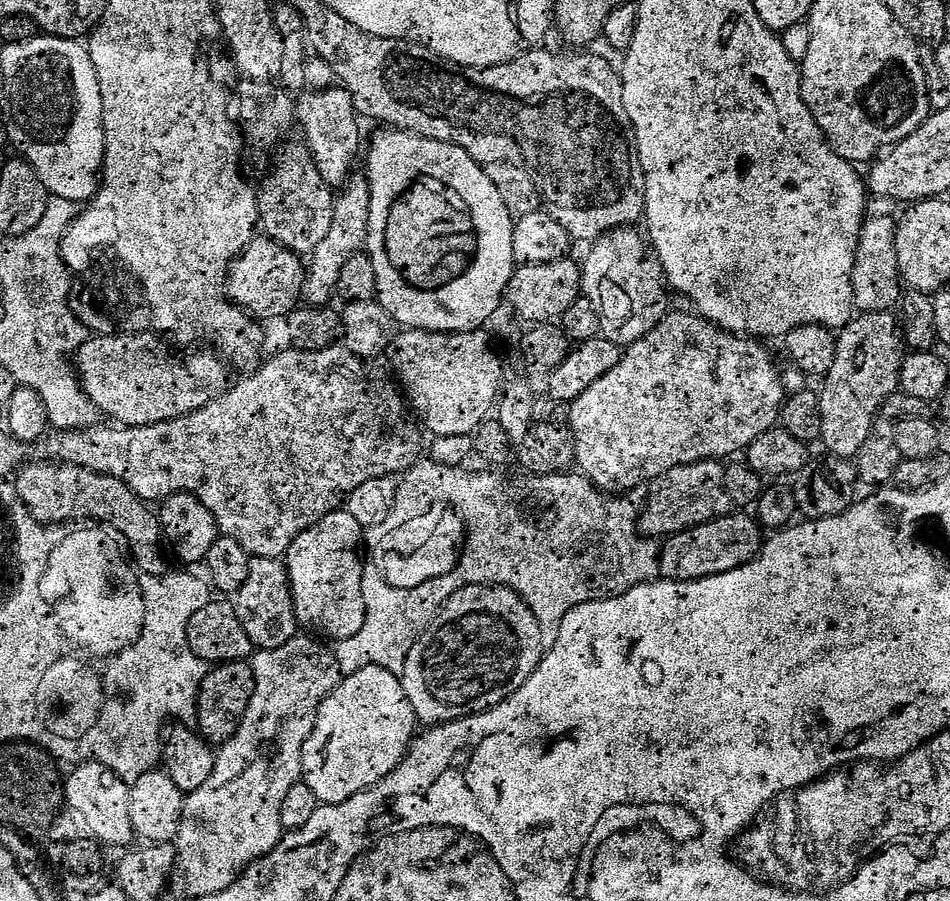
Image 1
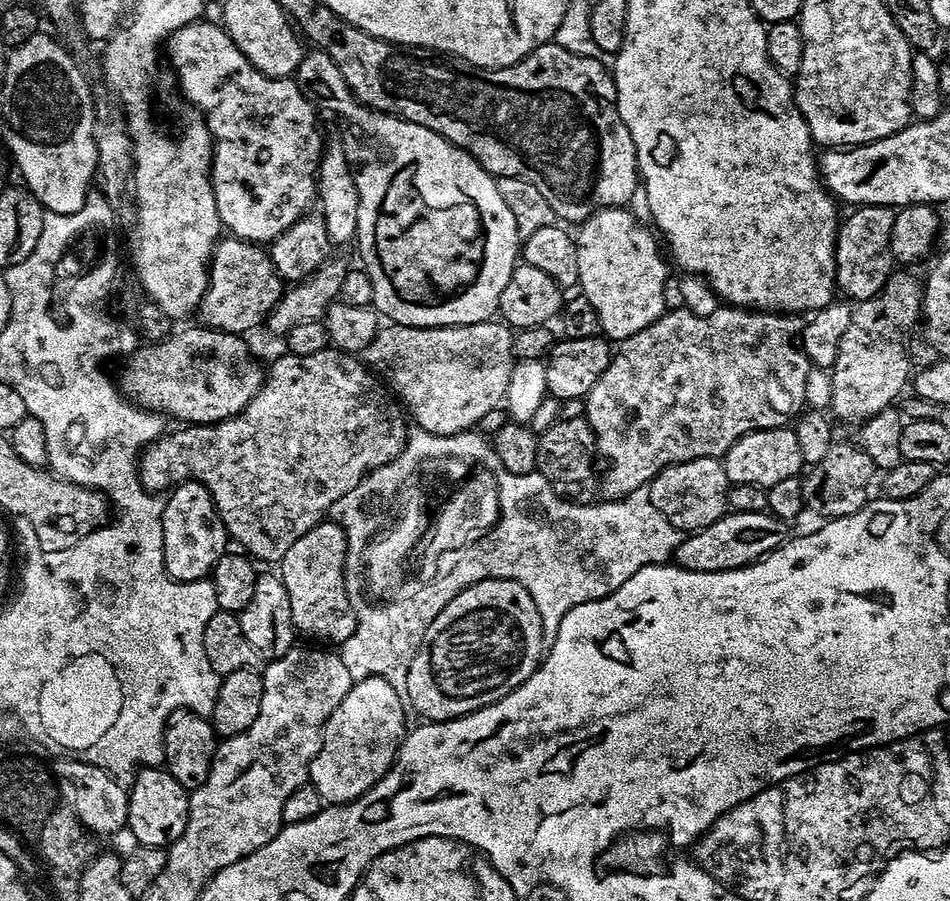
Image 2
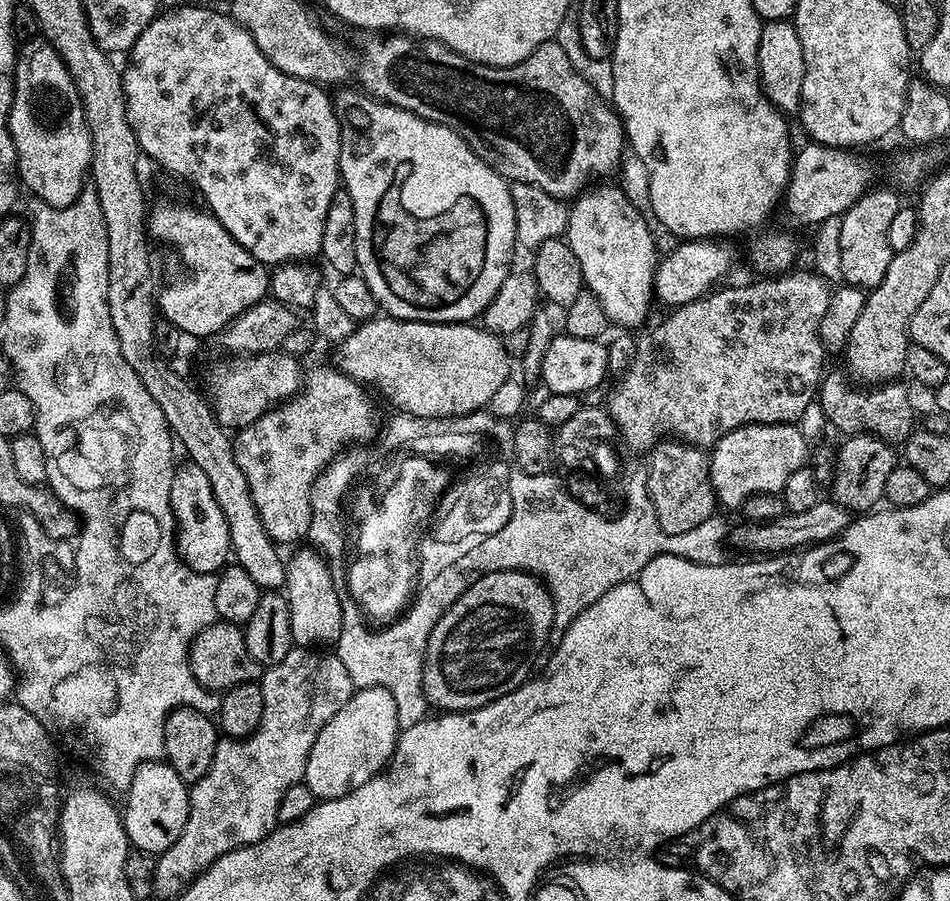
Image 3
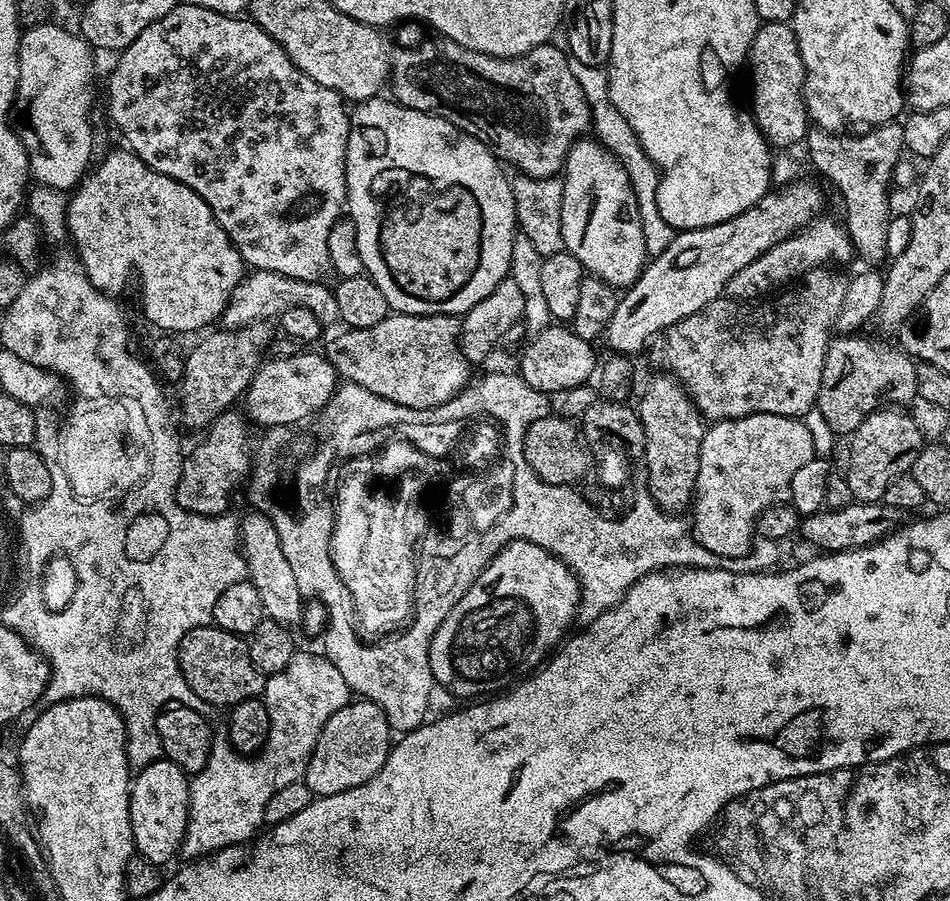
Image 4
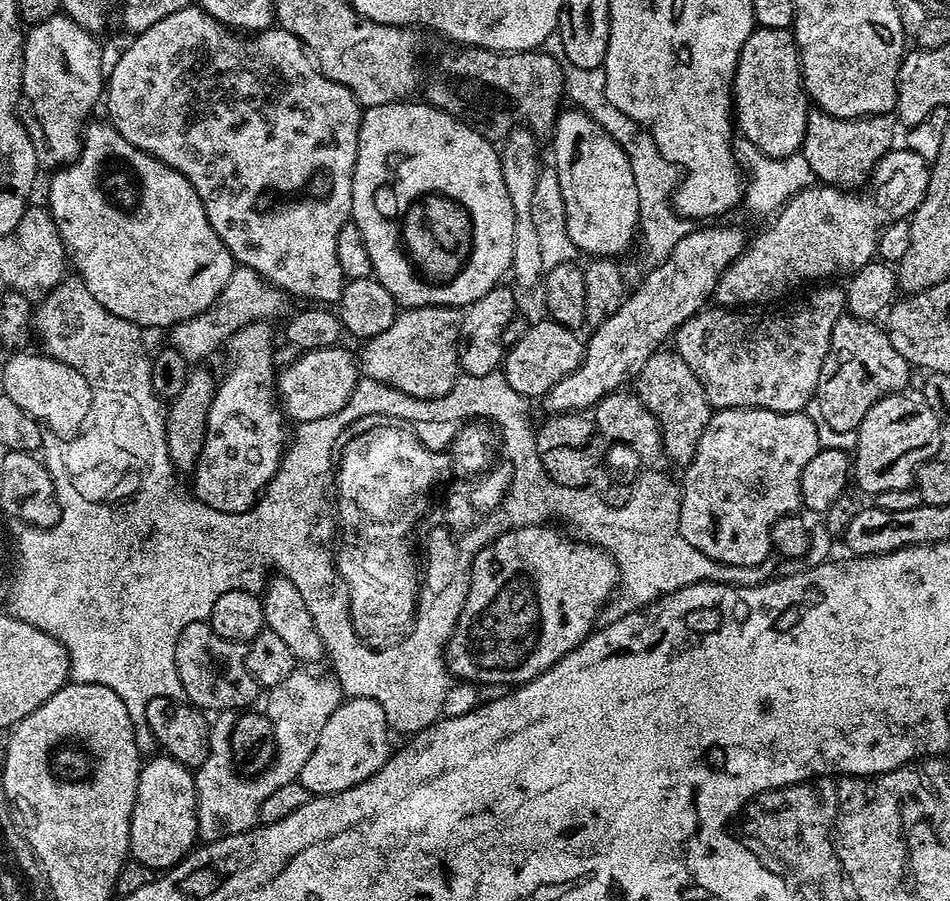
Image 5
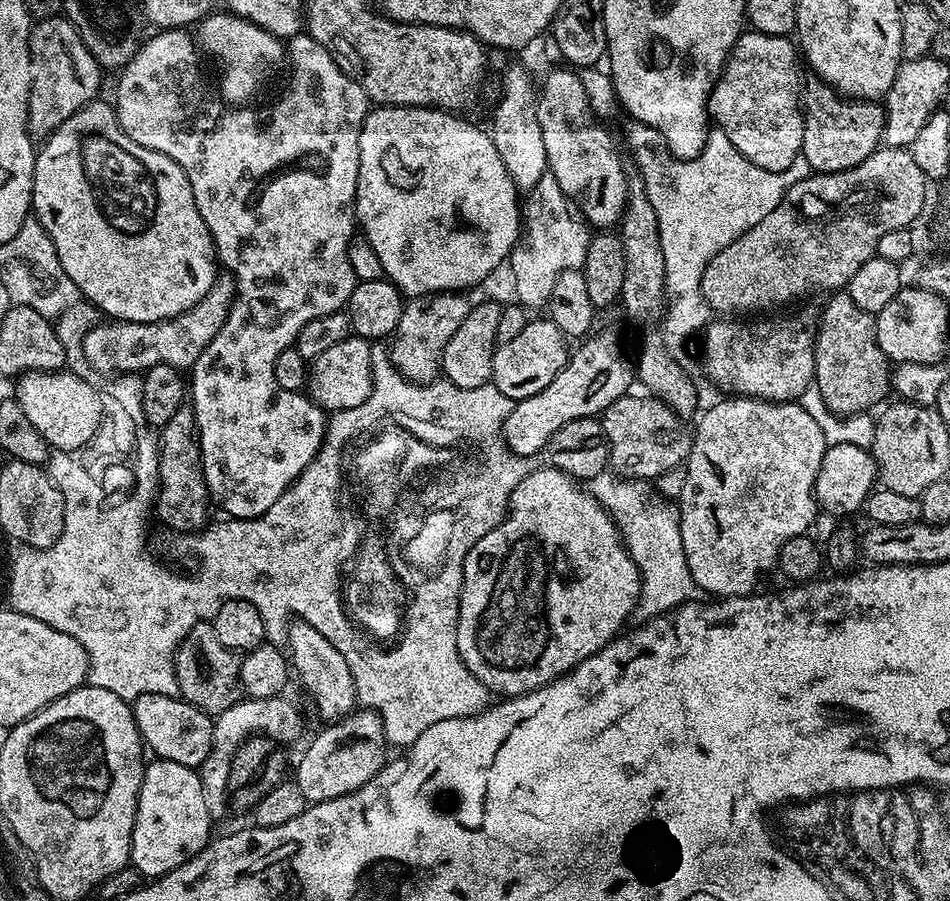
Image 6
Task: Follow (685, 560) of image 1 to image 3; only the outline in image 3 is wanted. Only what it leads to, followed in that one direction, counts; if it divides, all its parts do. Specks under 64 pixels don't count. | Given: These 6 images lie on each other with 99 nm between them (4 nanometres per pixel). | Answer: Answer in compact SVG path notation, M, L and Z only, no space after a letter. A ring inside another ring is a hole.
M831 498L817 499L810 510L801 512L788 512L773 520L756 522L750 520L740 522L730 532L730 540L733 540L740 548L745 548L748 554L788 554L793 550L803 550L813 544L824 544L827 540L833 540L835 536L843 536L850 523L850 513L841 504L837 504Z

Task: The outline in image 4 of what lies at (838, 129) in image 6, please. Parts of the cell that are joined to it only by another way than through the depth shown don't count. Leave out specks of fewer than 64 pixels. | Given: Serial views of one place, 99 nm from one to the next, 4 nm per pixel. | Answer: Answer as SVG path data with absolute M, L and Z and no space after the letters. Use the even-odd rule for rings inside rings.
M903 123L877 124L859 134L828 132L812 126L806 137L807 144L809 162L840 191L844 199L842 224L848 231L853 253L868 263L865 265L883 265L888 256L886 230L894 215L894 209L888 205L888 187L893 187L895 166L906 152Z

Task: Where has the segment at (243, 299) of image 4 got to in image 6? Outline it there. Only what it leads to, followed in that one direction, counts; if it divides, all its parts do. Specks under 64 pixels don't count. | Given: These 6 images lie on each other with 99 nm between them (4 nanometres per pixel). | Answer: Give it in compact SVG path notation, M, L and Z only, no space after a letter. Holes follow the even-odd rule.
M231 272L219 273L214 286L190 310L169 320L149 324L100 322L89 330L84 339L84 359L87 365L104 374L143 374L149 368L165 364L181 370L191 369L196 359L210 346L214 334L222 330L228 310L236 299L236 282Z

